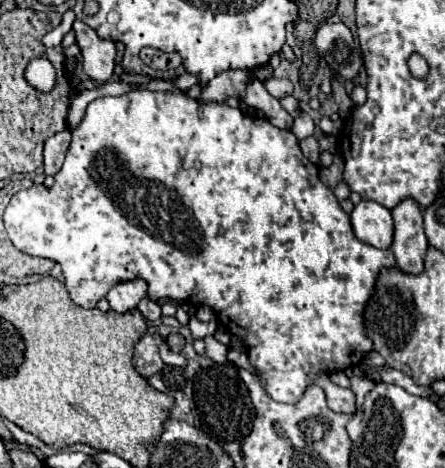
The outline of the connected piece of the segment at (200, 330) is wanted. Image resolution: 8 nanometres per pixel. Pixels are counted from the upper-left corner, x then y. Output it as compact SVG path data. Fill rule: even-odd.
M195 314L189 316L189 330L193 340L203 340L207 334L213 334L217 330L217 320L209 320L209 322L199 322Z

